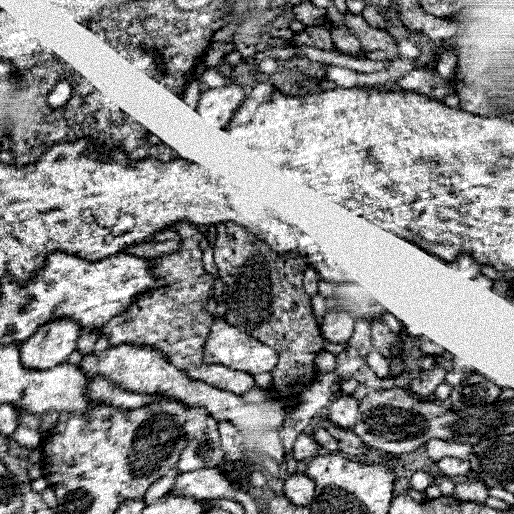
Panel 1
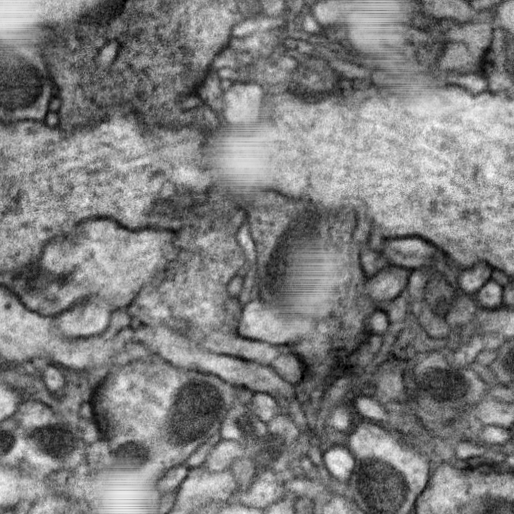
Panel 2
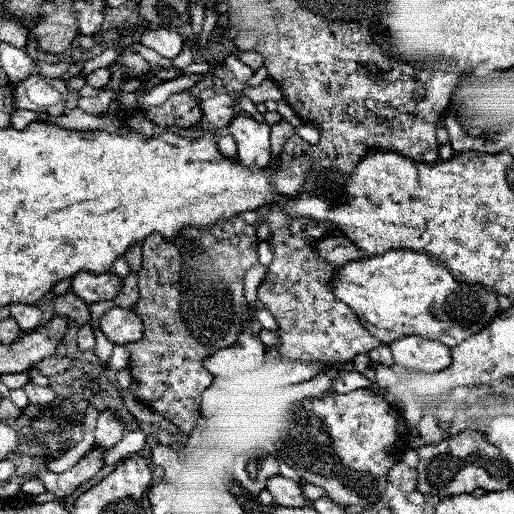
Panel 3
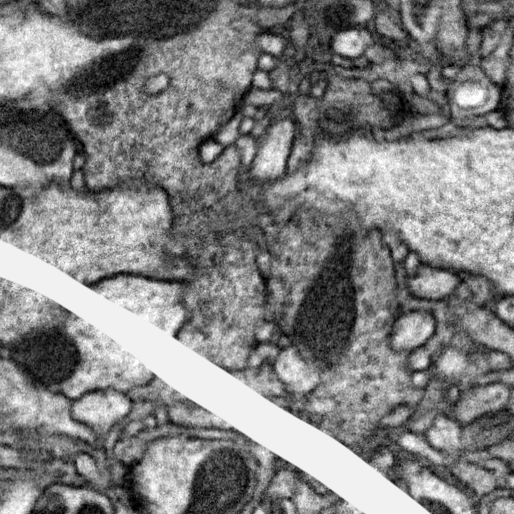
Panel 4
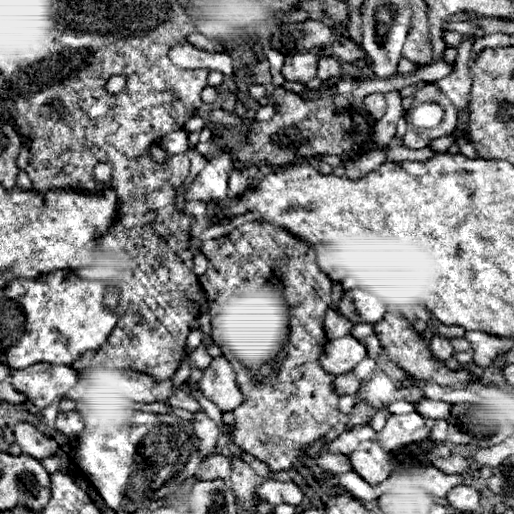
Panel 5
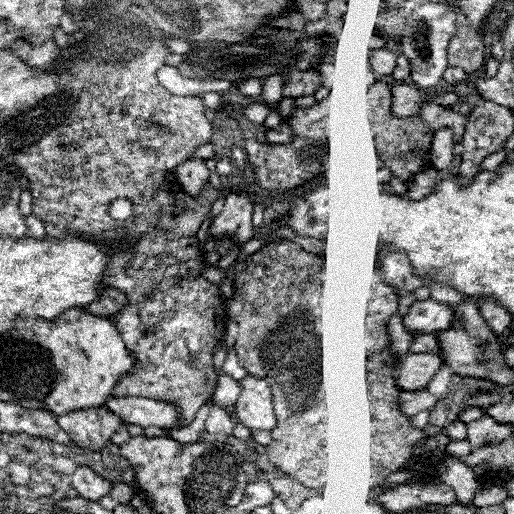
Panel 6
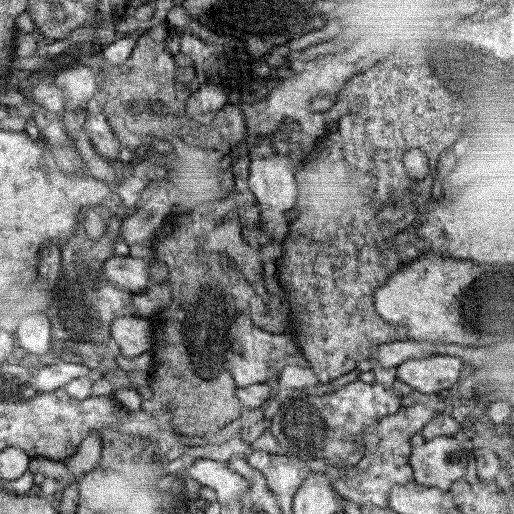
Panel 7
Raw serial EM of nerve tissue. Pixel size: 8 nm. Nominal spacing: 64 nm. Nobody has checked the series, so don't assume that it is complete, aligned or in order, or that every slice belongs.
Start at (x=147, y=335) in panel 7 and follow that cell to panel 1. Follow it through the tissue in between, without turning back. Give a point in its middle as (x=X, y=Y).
(x=338, y=326)

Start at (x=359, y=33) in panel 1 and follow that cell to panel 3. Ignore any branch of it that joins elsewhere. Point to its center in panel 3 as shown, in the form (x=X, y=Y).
(x=100, y=78)

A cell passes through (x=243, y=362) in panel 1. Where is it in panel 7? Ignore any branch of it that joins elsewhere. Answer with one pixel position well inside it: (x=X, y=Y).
(x=251, y=355)

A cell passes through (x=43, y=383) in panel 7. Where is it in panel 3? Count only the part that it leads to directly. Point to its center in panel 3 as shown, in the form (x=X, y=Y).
(x=16, y=381)

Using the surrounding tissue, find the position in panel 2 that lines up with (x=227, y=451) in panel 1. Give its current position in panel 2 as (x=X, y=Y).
(x=265, y=421)

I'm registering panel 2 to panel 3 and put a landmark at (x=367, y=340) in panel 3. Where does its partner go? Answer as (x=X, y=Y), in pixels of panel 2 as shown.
(x=132, y=309)

